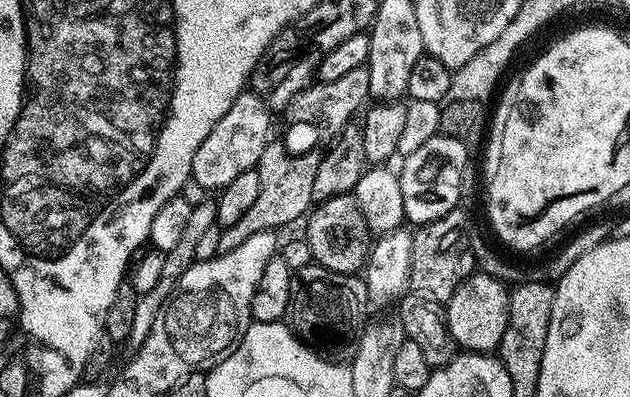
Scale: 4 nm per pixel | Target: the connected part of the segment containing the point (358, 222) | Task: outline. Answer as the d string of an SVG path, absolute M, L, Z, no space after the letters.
M352 194L333 196L325 202L318 202L308 212L308 219L309 224L303 231L303 238L311 245L314 263L348 275L364 268L365 260L369 257L371 232Z

